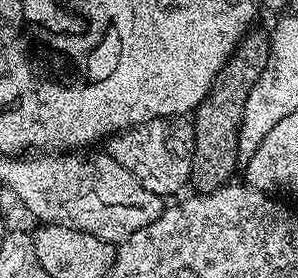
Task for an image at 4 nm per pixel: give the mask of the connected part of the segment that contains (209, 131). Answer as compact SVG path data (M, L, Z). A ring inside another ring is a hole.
M255 28L244 34L219 75L213 80L205 100L201 100L201 104L193 112L195 143L190 185L196 186L199 194L211 194L234 179L231 177L235 174L235 165L241 162L239 129L243 127L245 104L249 100L253 84L257 84L261 72L267 67L270 51L271 39L266 33L262 34Z

